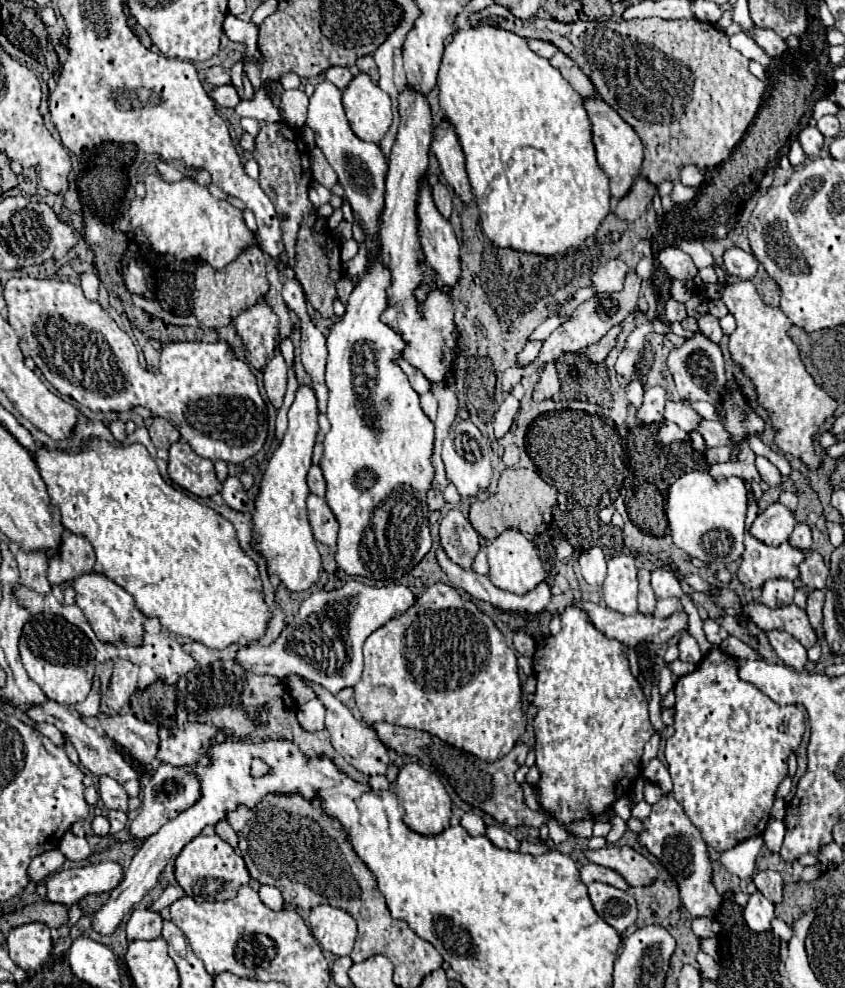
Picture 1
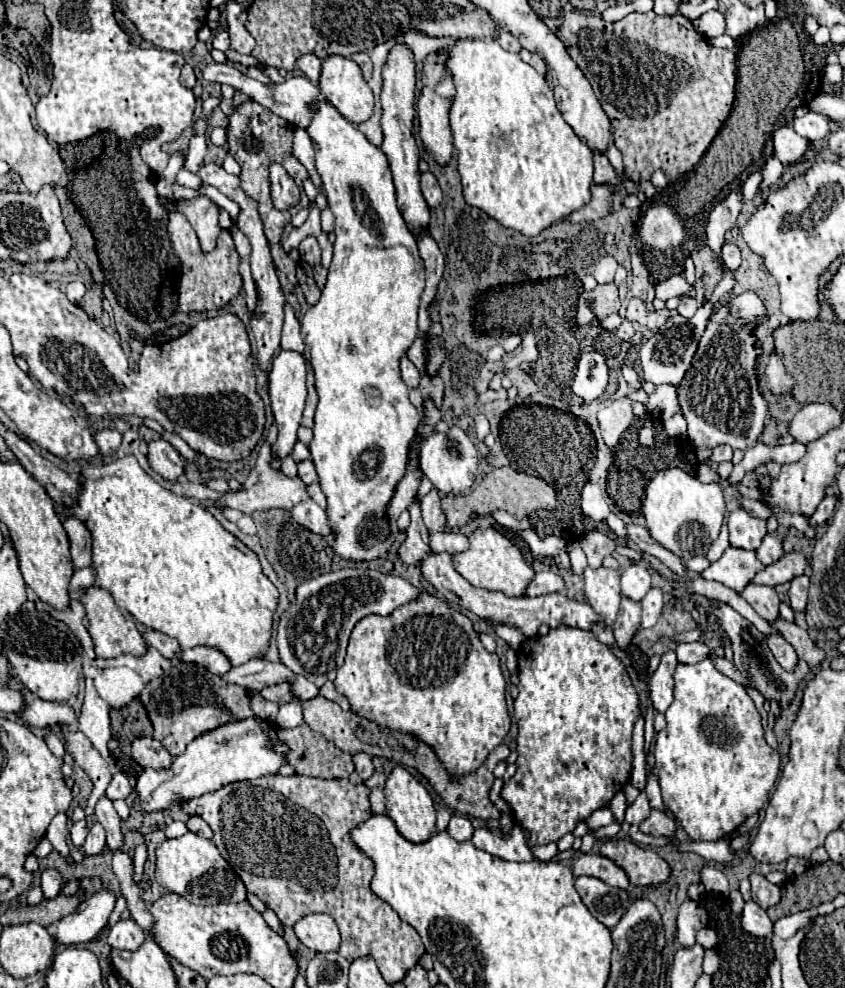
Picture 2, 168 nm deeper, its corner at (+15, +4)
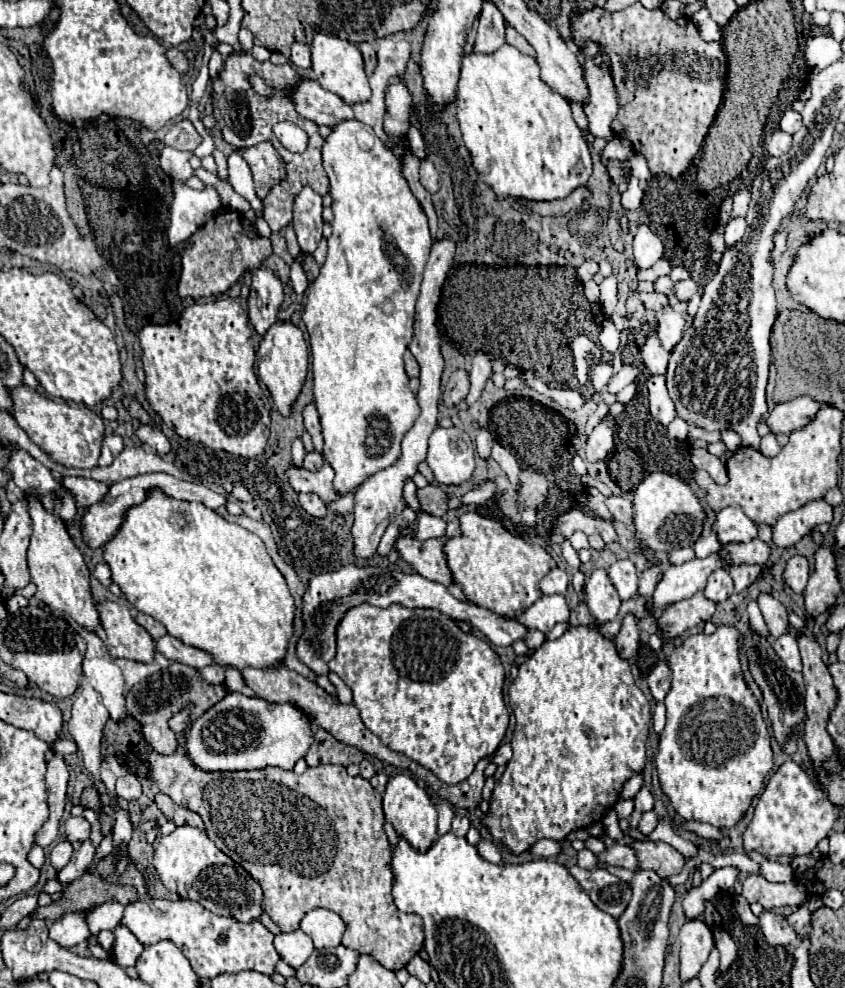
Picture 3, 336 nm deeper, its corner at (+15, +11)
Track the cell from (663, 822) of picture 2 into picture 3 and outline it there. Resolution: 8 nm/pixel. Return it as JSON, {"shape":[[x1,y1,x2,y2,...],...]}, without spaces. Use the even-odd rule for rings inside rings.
{"shape":[[650,810,650,812,646,812,646,814,642,816,642,820,640,820,640,824,638,824,638,830,640,830,644,836,648,836,648,834,656,828,656,824,658,824,656,812]]}

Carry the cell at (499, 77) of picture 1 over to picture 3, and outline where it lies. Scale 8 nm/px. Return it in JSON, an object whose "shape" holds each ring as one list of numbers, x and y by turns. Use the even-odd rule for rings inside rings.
{"shape":[[510,44,500,46,494,54,466,54,462,58,462,74,458,82,458,120,464,144,472,154,472,164,482,182,490,184,498,200,558,200,566,198,578,186,584,186,592,174,590,148,582,130,572,118,568,102,552,92,540,78,540,66,534,58,522,54]]}

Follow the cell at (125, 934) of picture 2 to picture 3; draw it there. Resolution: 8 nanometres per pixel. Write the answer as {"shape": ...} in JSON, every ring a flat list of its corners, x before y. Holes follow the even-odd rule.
{"shape":[[118,926,114,930,114,934,116,934,116,942,114,942,114,948,112,948,114,962,122,968,134,966,136,960,140,958,140,952,144,950,144,946,136,940,136,936,126,926]]}

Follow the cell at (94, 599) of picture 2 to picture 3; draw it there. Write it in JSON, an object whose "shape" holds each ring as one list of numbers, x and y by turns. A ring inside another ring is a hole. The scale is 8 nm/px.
{"shape":[[104,602,98,606,98,614,108,636,106,646,112,658,126,658,144,664,154,660,154,640,140,624,136,624,128,606]]}

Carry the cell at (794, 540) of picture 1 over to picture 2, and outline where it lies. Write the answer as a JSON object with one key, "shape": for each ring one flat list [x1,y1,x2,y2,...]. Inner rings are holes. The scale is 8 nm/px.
{"shape":[[778,531,768,533,756,553,758,553,758,559,760,559,764,565,776,563,776,561,780,559,780,555,784,553,784,549,782,549,782,535,780,535]]}

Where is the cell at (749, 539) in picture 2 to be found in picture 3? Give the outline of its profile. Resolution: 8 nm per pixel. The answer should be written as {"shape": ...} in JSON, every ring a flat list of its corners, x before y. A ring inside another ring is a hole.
{"shape":[[740,506,722,508,716,514,716,522,712,524,712,530,716,532,720,544,728,544,728,542,738,544,738,542,748,542,748,540,756,538,756,526,744,514,744,510]]}

